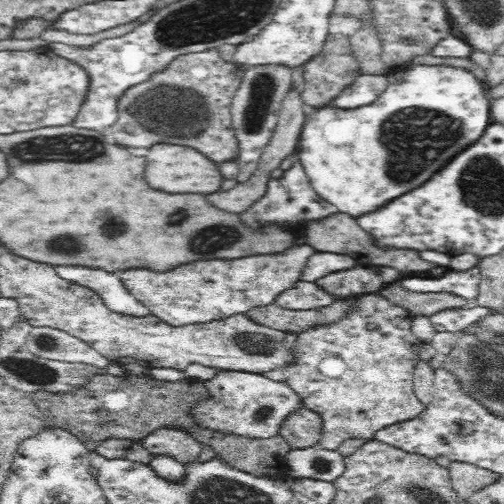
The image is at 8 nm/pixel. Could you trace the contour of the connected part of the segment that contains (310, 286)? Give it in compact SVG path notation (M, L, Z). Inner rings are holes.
M296 282L290 288L280 291L273 302L288 310L314 310L330 306L340 298L326 291L315 282Z

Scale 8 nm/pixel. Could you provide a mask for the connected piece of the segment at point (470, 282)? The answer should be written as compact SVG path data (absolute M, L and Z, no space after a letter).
M476 264L474 268L468 270L450 270L446 276L437 277L438 280L432 280L431 276L411 276L406 278L402 284L408 290L416 290L416 292L430 292L430 294L438 294L438 292L446 292L460 298L476 298L478 294L478 278L480 278L480 266Z

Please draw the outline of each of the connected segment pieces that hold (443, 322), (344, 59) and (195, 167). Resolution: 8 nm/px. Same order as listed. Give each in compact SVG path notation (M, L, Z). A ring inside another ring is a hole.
M462 306L460 308L446 308L446 310L440 310L431 314L429 319L435 332L460 334L468 331L472 322L488 311L492 310L480 306L468 309L464 309Z
M328 33L320 52L303 62L301 98L310 109L322 107L334 95L354 82L357 71L348 64L350 46Z
M154 144L148 148L148 154L144 156L142 178L148 188L168 192L168 194L186 194L186 192L210 194L210 192L216 192L222 182L216 166L210 166L210 162L202 158L202 154L190 148L172 146L172 144Z

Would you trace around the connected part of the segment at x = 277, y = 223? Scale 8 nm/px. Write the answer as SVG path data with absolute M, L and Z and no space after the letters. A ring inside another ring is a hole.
M298 140L298 144L289 152L290 168L277 179L268 179L264 194L256 199L248 210L238 214L238 223L244 226L250 235L262 234L262 232L272 228L286 231L293 238L300 237L306 234L307 227L313 223L324 221L325 218L332 217L338 212L334 206L326 204L325 199L322 199L313 188L310 188L311 184L305 174L304 166L300 162L299 155L300 144Z

